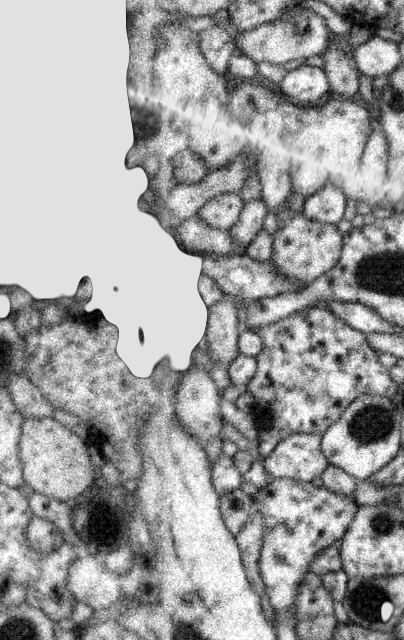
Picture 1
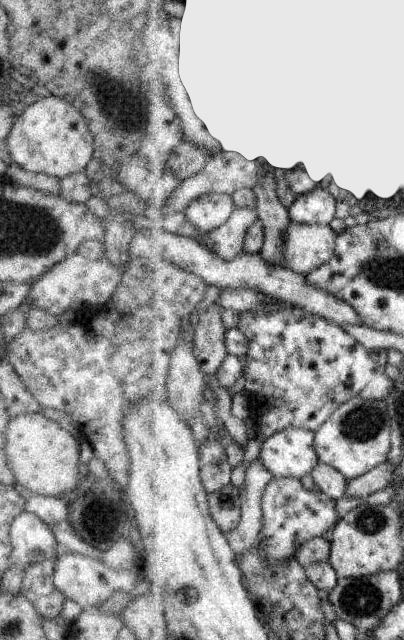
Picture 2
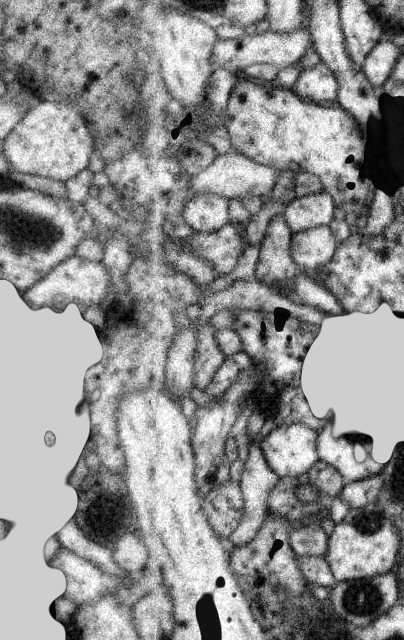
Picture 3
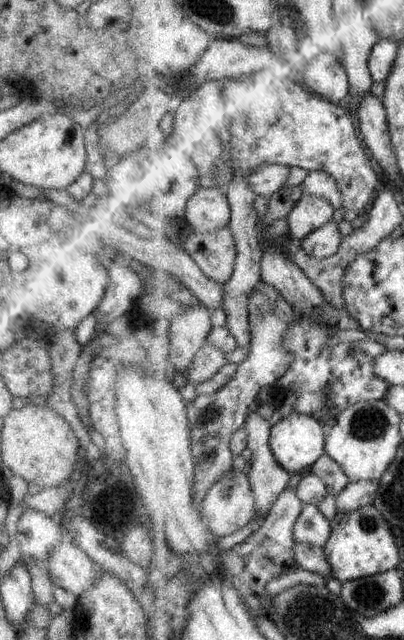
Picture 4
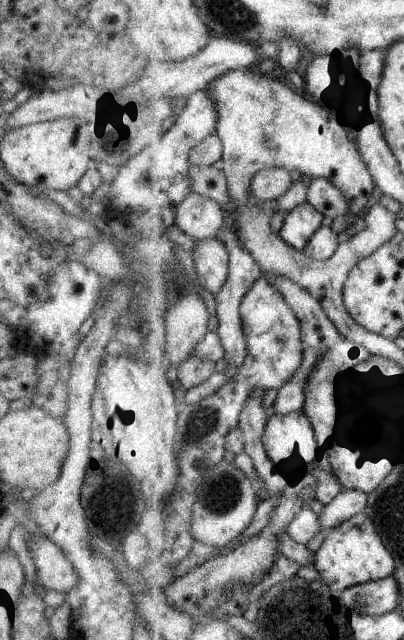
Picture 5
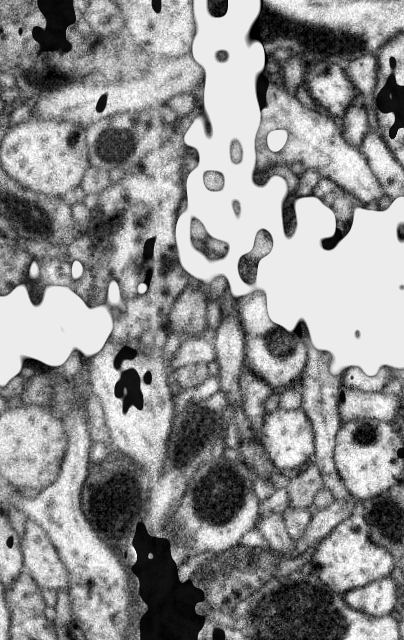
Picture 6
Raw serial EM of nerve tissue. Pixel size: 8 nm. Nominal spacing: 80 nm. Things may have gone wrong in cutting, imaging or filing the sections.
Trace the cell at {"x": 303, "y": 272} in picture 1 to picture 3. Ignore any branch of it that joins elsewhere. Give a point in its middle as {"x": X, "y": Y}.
{"x": 313, "y": 249}

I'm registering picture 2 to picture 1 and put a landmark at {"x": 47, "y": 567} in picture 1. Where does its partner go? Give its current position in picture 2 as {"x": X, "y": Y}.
{"x": 38, "y": 564}

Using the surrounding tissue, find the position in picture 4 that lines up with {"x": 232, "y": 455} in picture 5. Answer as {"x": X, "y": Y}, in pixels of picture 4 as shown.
{"x": 237, "y": 451}

